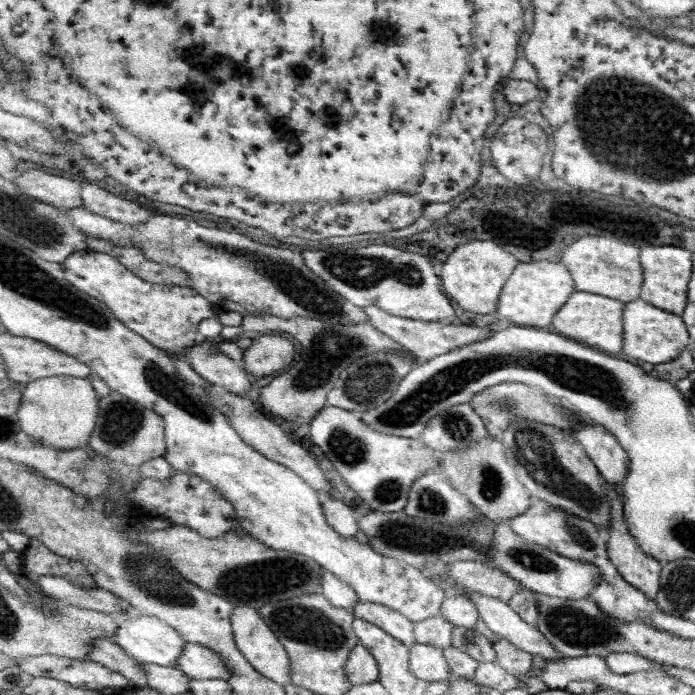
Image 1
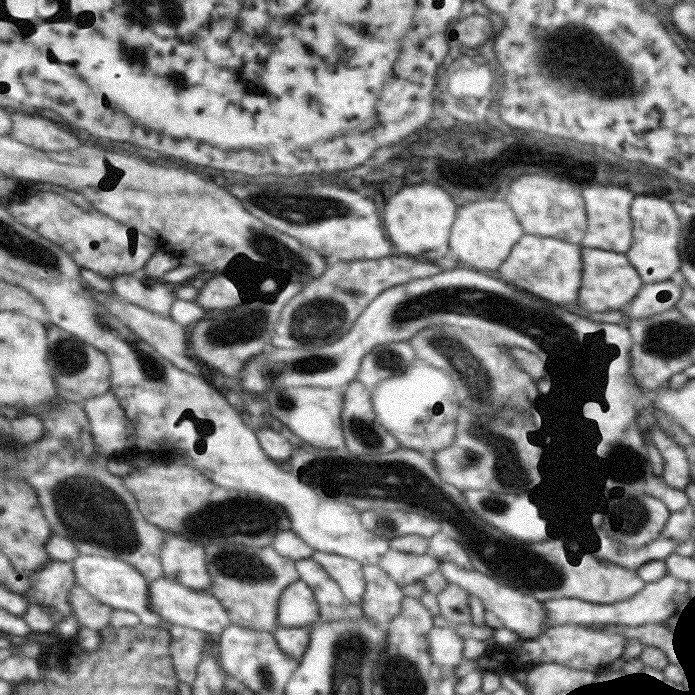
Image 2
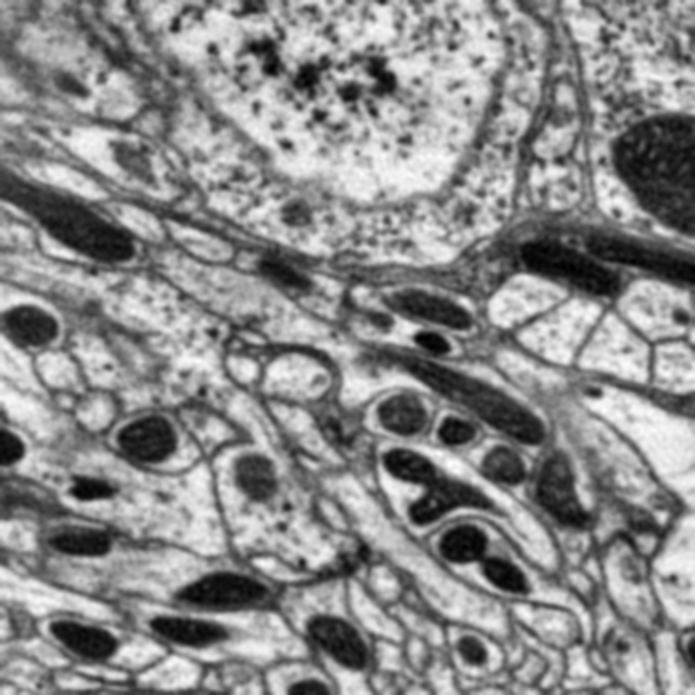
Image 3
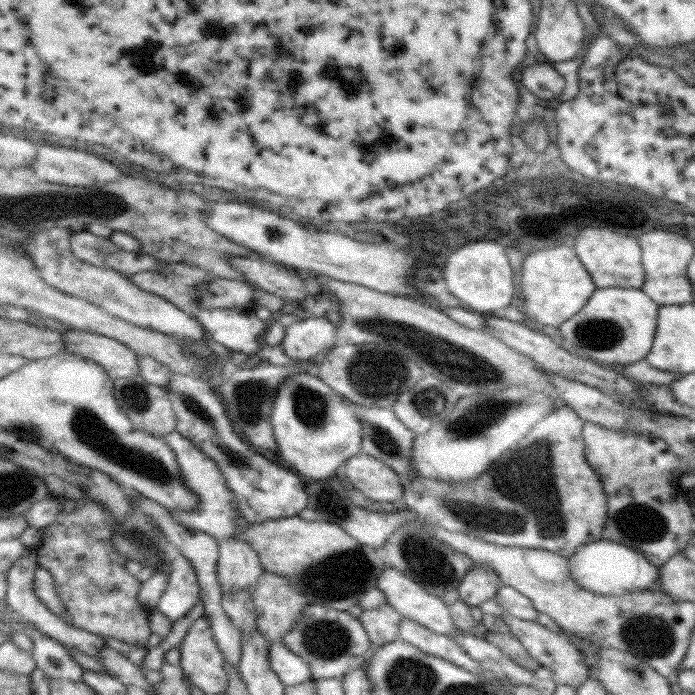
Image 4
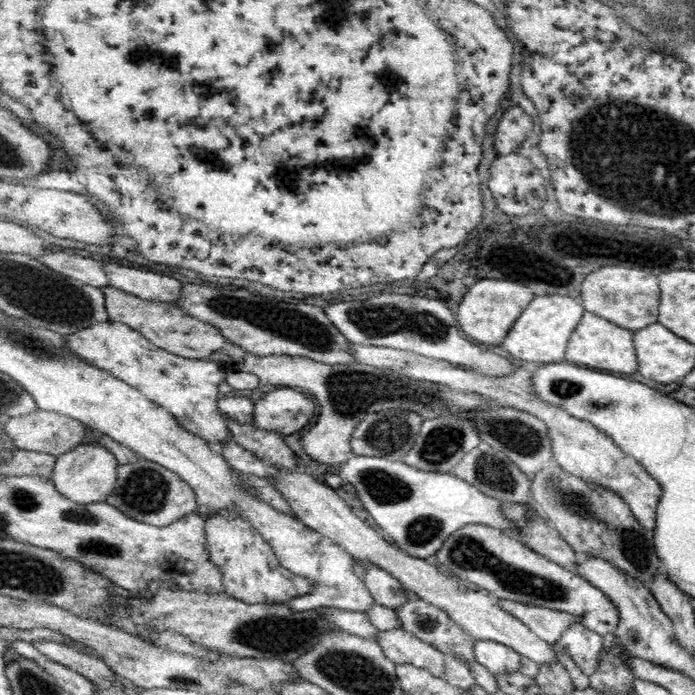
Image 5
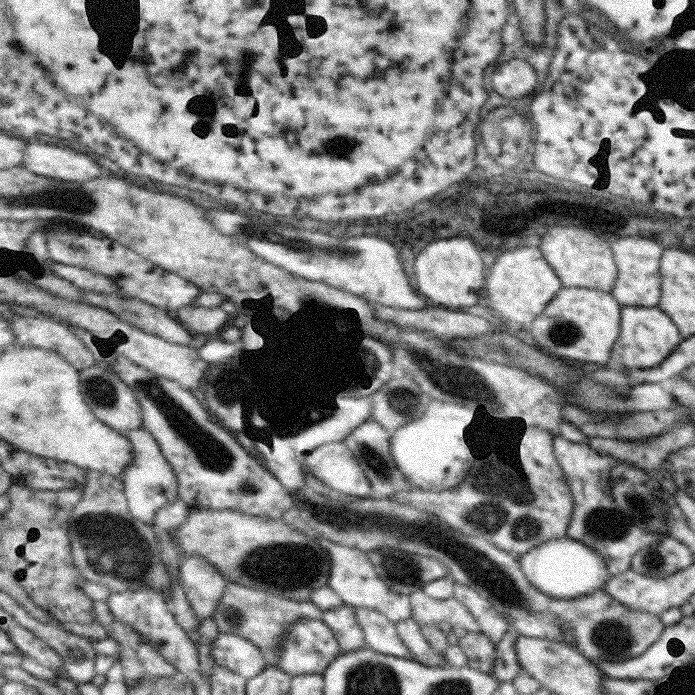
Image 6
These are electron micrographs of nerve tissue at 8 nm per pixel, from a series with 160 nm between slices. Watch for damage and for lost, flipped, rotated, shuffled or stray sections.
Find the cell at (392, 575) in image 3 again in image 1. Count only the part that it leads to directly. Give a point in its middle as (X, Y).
(343, 519)

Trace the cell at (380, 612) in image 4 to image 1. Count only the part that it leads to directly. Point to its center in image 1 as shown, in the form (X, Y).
(408, 692)

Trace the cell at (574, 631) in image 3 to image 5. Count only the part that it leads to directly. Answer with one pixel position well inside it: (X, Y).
(552, 626)

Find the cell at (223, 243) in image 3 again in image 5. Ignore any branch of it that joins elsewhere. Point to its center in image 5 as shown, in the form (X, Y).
(154, 287)

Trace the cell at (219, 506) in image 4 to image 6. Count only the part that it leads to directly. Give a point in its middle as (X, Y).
(151, 483)

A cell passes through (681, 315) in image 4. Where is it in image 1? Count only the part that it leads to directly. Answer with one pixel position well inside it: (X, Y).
(653, 335)

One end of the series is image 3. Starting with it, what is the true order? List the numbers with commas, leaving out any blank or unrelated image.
3, 5, 1, 2, 6, 4

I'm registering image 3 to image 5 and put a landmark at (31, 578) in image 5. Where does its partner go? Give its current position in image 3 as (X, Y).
(30, 501)

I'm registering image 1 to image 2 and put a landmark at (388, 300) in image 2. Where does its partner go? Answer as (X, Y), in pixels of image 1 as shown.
(446, 356)

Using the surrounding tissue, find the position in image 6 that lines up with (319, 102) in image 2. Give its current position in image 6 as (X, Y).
(351, 152)

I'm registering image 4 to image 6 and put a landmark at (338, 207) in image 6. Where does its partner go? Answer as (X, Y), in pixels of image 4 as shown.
(365, 213)

